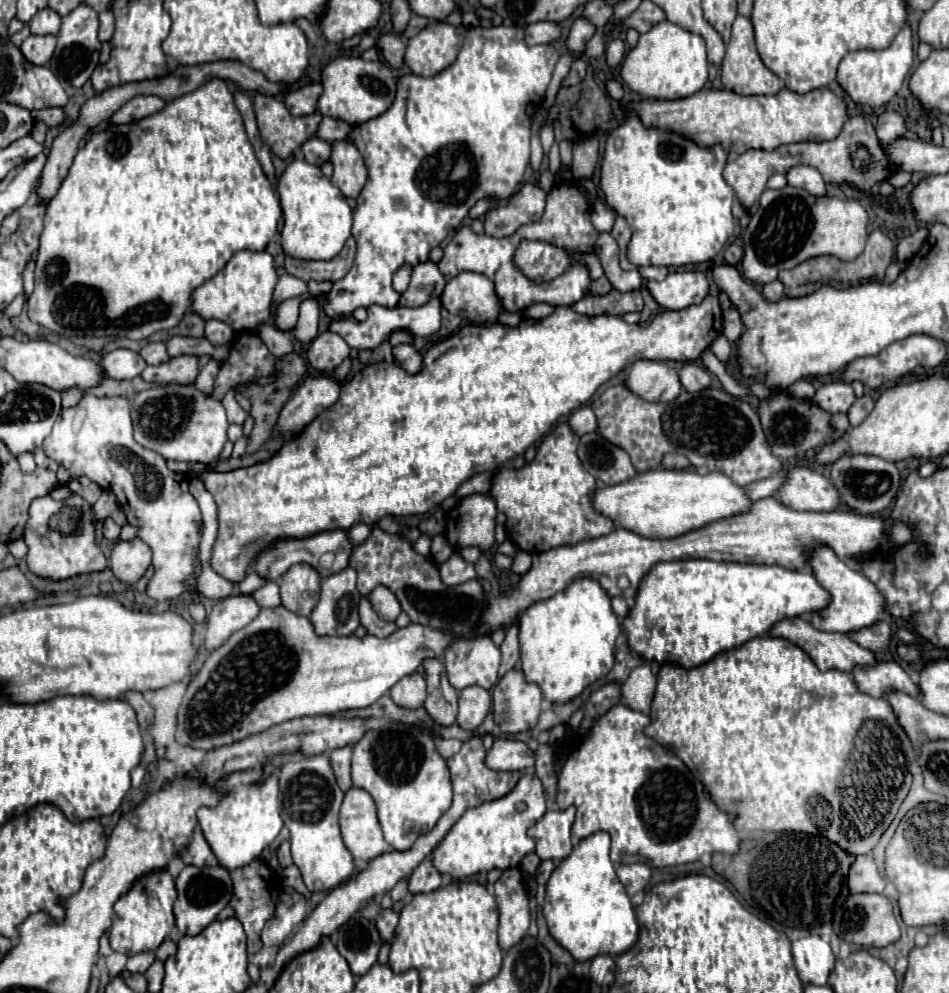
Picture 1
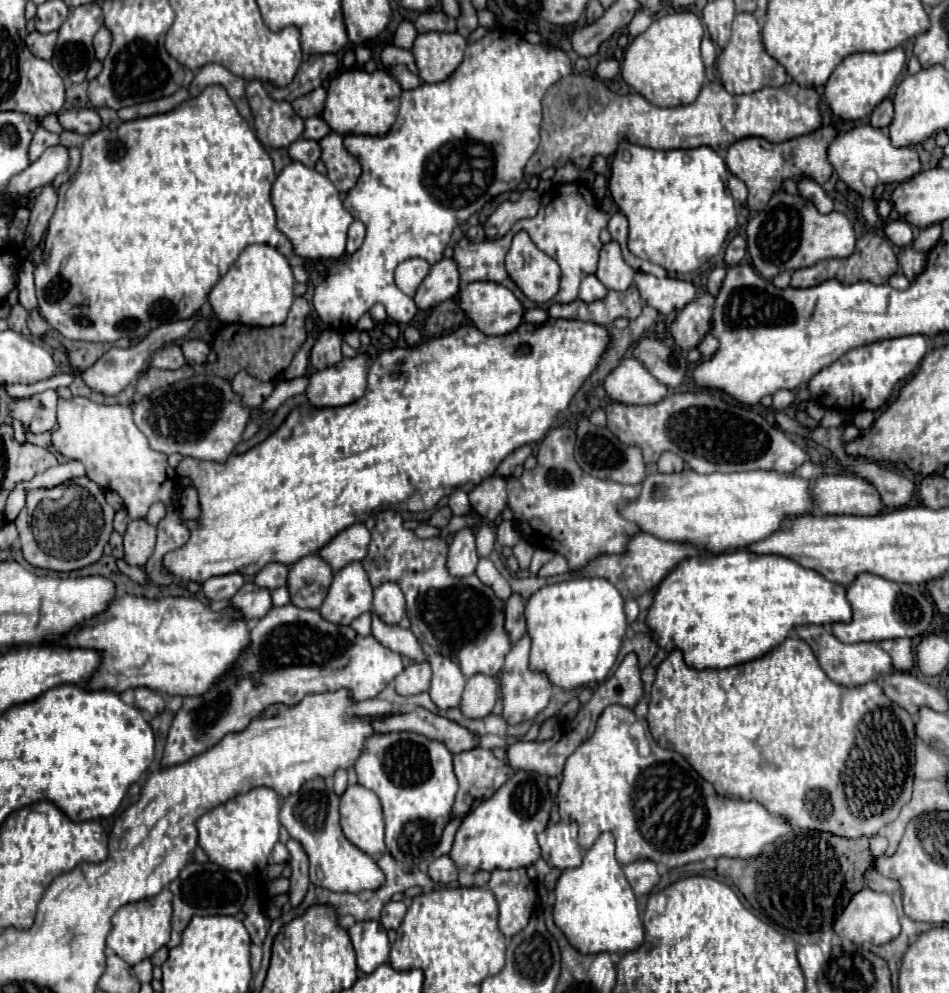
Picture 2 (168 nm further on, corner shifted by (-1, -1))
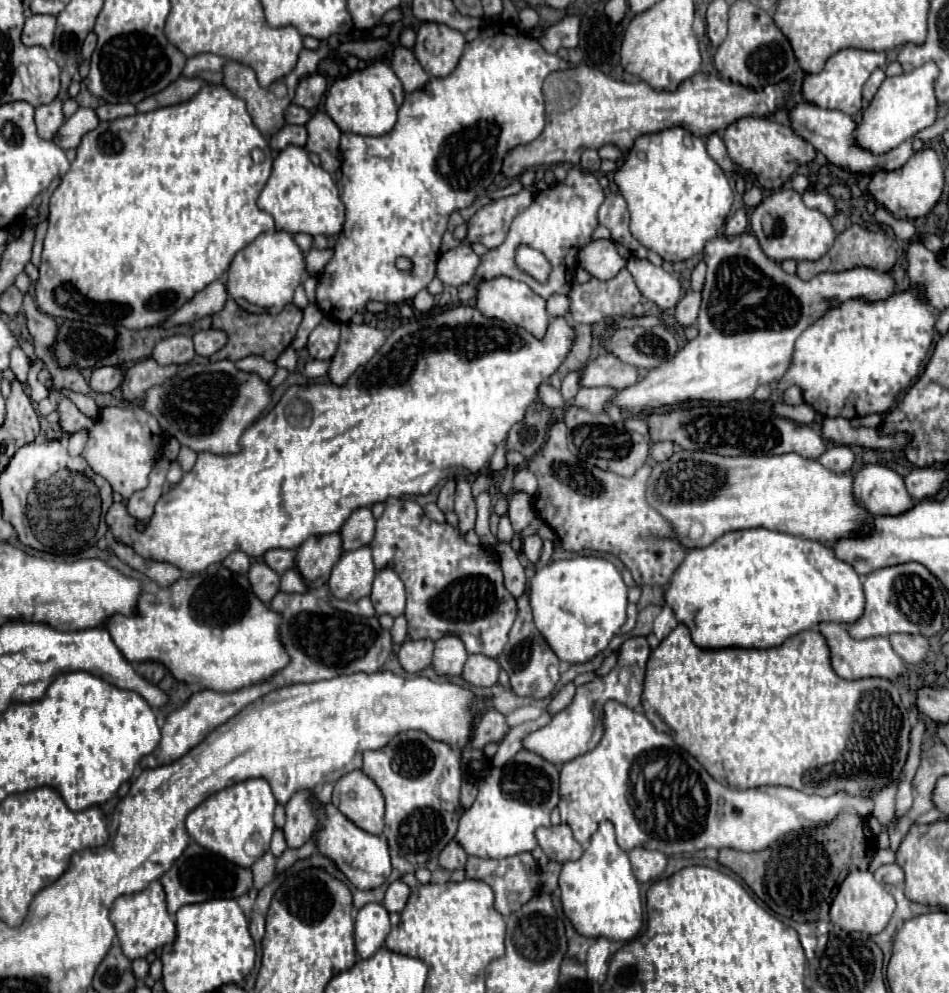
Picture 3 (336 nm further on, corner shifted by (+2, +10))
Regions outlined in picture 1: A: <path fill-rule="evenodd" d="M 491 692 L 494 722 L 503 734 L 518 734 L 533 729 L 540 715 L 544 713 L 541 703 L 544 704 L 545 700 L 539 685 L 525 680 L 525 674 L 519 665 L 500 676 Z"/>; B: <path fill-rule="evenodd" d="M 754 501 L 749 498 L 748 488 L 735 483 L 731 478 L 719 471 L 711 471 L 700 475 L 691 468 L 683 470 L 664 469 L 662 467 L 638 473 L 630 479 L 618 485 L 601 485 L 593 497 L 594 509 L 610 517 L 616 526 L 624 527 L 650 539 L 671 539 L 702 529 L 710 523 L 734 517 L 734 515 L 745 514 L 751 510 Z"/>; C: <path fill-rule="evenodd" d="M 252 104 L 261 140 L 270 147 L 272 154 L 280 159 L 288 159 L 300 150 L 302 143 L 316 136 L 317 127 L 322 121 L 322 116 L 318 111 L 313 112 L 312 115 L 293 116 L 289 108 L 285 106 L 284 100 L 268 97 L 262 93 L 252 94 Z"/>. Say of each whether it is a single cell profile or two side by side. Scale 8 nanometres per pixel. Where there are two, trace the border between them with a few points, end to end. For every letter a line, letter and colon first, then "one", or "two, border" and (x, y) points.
A: one
B: one
C: one

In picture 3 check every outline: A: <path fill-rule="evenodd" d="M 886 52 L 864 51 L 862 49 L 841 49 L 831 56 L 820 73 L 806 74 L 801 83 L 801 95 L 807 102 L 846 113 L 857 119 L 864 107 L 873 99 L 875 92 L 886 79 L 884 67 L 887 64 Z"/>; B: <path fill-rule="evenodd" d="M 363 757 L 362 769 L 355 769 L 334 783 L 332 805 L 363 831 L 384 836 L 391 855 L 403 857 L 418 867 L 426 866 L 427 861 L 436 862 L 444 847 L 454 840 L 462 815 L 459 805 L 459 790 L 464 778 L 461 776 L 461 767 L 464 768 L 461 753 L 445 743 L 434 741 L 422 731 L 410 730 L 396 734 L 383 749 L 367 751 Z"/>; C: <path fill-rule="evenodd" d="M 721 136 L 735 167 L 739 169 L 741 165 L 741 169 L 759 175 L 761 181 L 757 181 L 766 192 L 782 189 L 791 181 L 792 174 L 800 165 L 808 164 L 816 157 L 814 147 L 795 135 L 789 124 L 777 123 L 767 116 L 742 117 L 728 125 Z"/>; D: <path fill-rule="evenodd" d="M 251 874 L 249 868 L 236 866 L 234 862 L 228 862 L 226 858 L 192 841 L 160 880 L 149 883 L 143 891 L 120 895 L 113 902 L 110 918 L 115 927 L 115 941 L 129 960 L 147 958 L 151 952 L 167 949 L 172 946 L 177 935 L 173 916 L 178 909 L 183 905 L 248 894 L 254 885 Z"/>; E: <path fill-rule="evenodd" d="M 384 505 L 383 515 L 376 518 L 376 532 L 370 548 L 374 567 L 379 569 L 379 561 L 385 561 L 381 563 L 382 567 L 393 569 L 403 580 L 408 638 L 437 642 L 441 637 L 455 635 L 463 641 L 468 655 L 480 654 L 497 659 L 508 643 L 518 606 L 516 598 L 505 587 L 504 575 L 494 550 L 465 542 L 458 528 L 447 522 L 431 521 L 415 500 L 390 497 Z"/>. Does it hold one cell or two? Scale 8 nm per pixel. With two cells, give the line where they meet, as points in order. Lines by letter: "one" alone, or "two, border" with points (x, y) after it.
A: two, border (883, 68), (878, 67), (863, 84), (861, 90), (863, 103)
B: two, border (361, 770), (376, 784), (383, 797), (382, 835)
C: one
D: two, border (160, 880), (167, 912), (172, 917)
E: one

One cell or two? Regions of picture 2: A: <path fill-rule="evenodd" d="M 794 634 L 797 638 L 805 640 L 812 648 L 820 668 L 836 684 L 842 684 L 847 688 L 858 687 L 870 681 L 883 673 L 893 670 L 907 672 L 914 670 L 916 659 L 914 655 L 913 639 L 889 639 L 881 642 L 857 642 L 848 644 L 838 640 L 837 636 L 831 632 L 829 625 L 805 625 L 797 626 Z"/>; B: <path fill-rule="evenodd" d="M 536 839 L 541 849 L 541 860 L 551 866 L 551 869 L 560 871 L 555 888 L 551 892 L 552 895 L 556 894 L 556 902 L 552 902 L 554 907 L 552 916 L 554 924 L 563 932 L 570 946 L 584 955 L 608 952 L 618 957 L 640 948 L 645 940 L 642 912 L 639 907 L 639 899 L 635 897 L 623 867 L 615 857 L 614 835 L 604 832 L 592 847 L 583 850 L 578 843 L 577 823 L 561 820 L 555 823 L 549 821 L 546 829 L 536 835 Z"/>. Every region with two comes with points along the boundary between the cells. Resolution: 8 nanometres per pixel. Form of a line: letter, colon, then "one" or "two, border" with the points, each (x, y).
A: two, border (877, 642), (889, 655), (893, 669)
B: two, border (583, 850), (582, 859), (577, 866), (568, 867), (560, 872)

